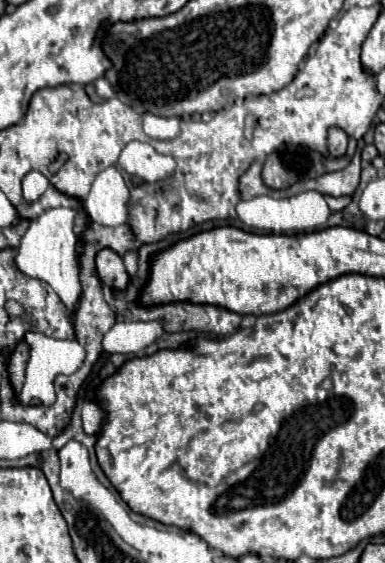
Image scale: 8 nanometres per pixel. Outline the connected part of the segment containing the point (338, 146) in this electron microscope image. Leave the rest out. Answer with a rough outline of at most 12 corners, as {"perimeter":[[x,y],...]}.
{"perimeter":[[331,127],[329,155],[341,157],[347,149],[347,133]]}

